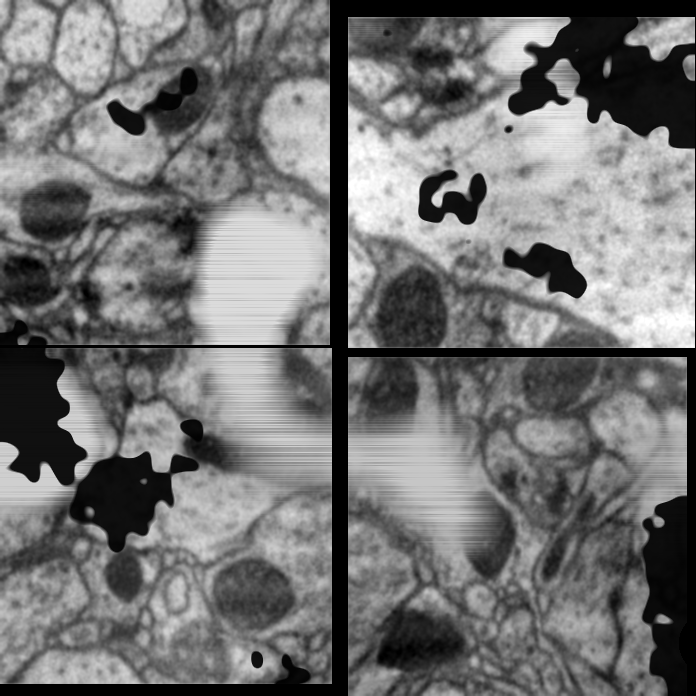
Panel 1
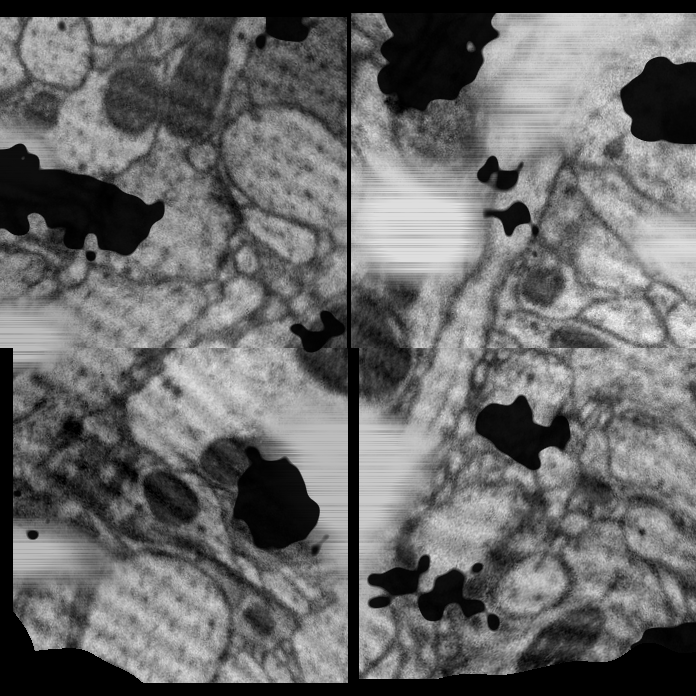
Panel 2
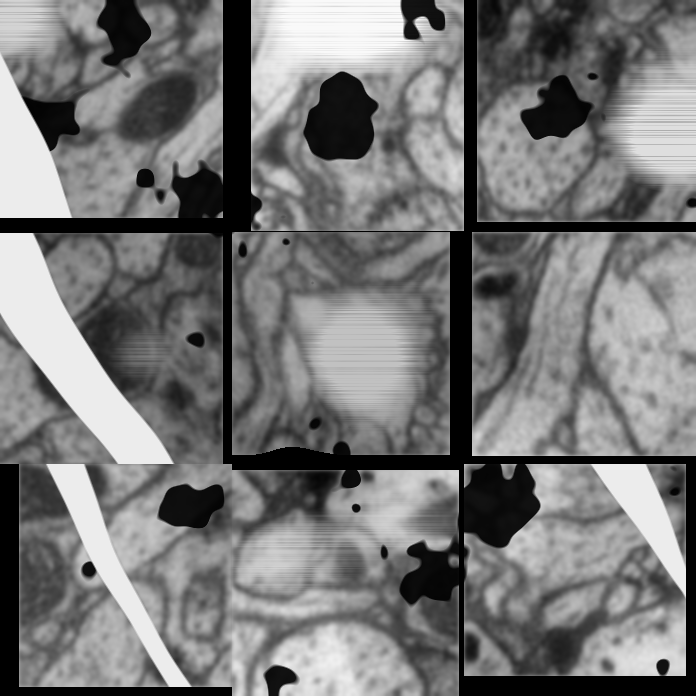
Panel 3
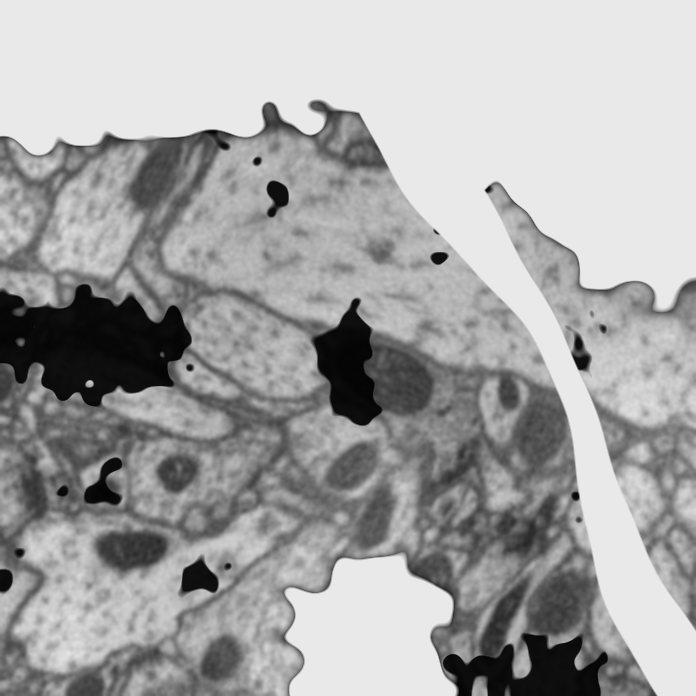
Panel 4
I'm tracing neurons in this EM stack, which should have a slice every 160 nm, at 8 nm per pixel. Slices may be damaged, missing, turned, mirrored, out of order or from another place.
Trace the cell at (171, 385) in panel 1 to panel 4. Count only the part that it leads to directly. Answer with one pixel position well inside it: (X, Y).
(171, 476)

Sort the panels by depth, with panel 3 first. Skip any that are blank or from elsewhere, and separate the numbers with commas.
3, 2, 1, 4

